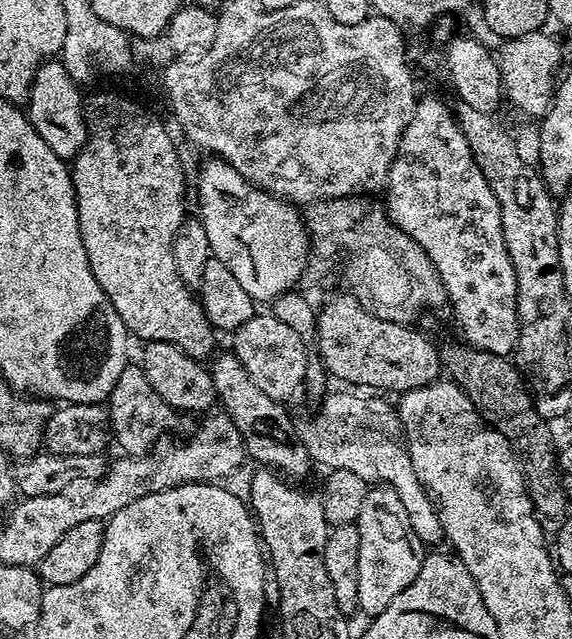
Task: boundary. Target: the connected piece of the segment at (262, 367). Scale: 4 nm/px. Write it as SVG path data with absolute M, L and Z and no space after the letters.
M258 312L252 320L248 320L248 324L242 324L238 330L233 331L232 338L234 338L232 352L240 360L244 372L252 376L256 388L262 389L268 397L279 400L287 400L286 398L292 397L297 390L299 393L305 380L305 352L300 336L292 332L287 324L277 319L271 312L265 312L265 314Z

